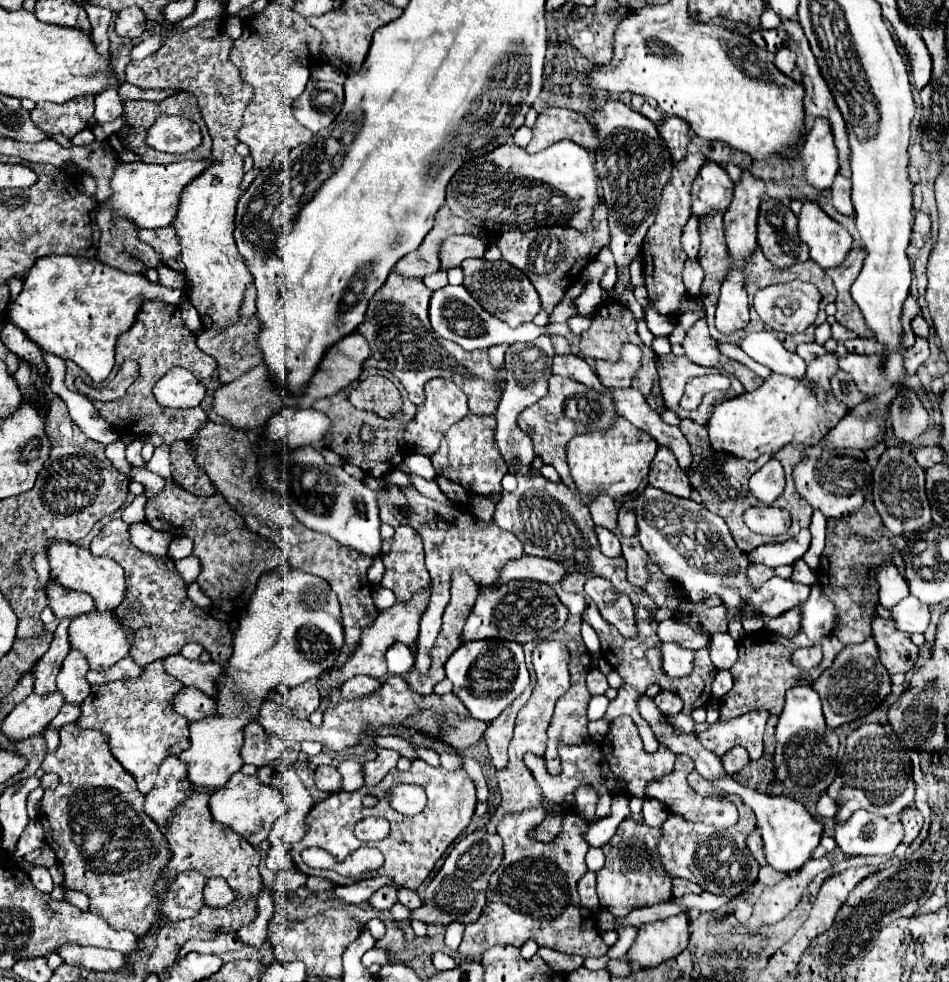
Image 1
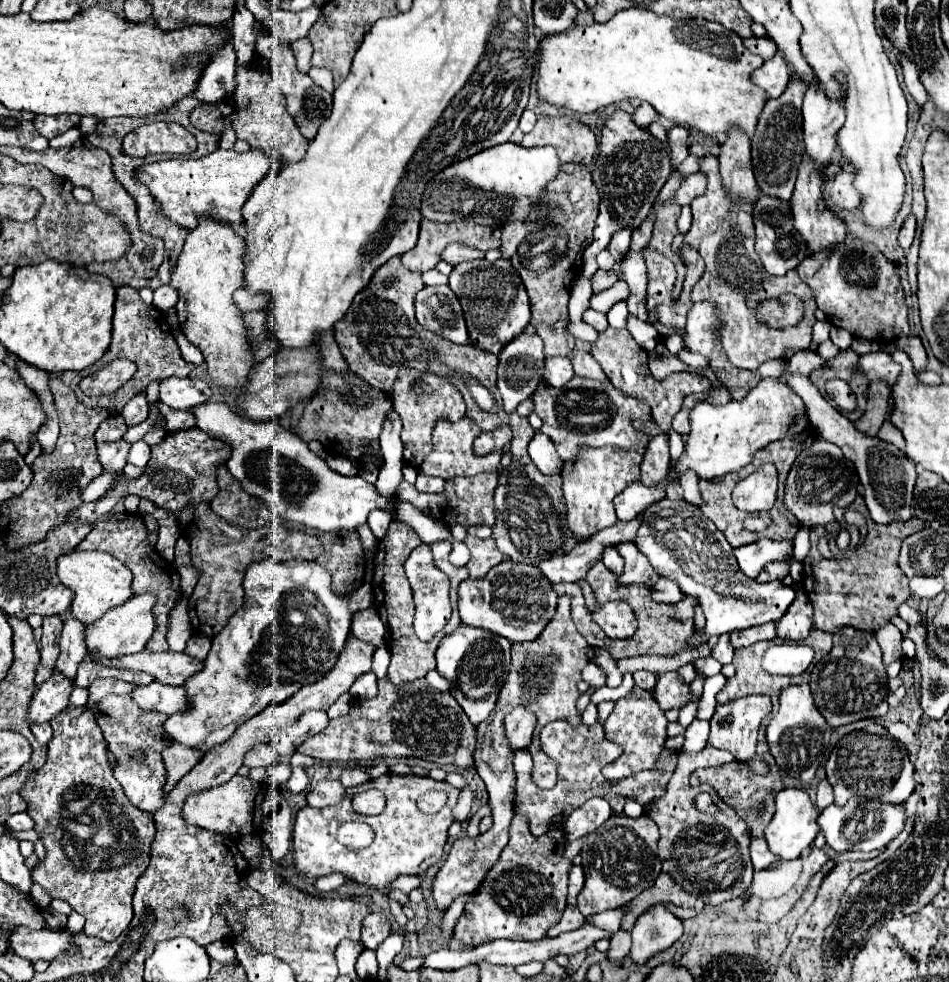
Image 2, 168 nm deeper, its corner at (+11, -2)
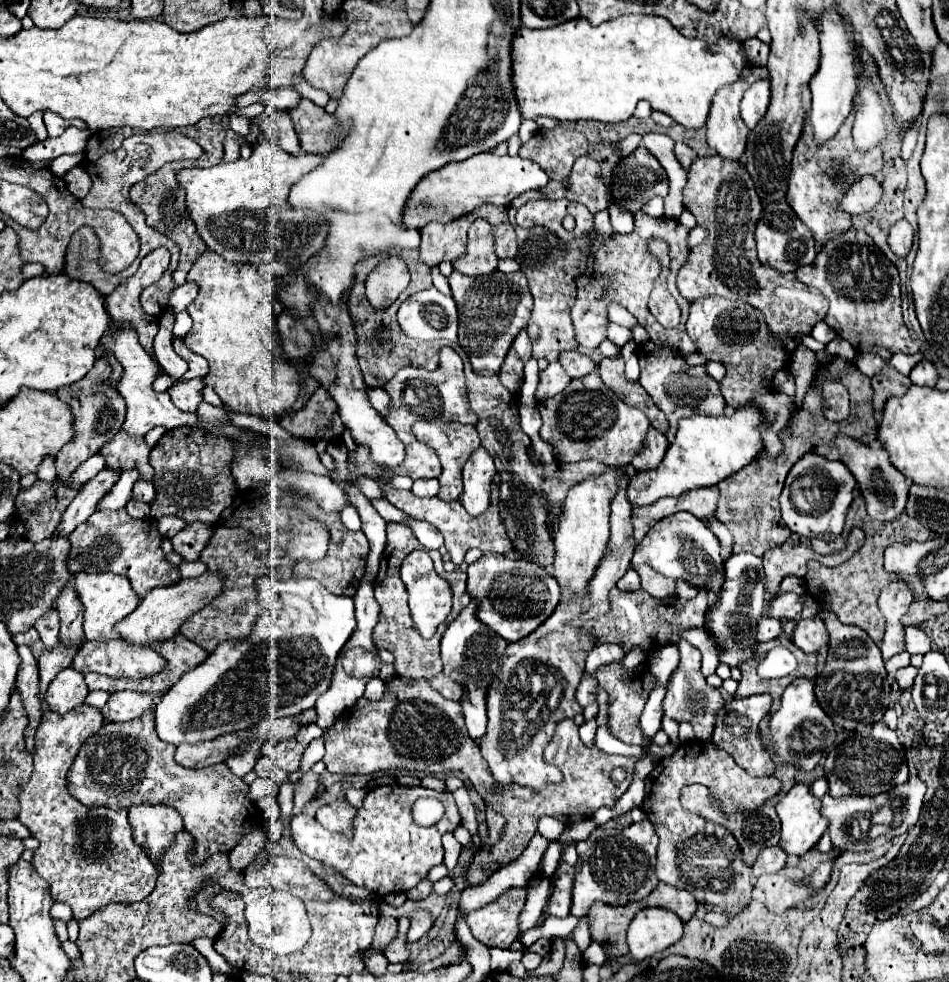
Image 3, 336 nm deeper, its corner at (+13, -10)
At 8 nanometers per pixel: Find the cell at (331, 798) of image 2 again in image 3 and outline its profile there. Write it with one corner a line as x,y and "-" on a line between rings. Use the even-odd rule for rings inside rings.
337,799
331,805
325,805
317,811
317,821
335,833
343,833
347,837
353,835
353,817
355,817
357,809
351,807
345,799

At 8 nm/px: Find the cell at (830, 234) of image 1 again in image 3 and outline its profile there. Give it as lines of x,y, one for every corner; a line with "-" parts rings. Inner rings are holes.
851,111
851,115
845,119
845,123
841,125
835,137
817,145
809,117
805,117
801,139
797,141
793,149
791,177
789,177
785,199
793,207
797,217
811,229
819,245
825,245
825,241
829,241
831,237
837,237
837,233
845,233
851,227
851,215
841,209
839,201
843,193
855,183
855,171
857,171
857,177
863,177
883,169
883,155
879,145
867,151
859,151
853,145
853,137
851,137
853,121
855,121
855,111

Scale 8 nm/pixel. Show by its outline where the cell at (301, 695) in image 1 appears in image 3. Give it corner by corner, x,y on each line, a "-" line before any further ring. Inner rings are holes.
309,725
309,727
301,727
291,739
281,741
277,745
263,745
261,753
263,757
271,759
277,767
285,769
285,771
297,771
299,769
299,761
303,751
307,749
307,745
317,739
323,731
317,725

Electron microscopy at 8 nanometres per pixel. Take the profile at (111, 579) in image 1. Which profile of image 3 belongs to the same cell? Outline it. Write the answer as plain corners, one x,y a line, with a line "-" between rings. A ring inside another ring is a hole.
81,573
73,577
73,585
79,591
81,603
85,605
85,639
119,639
121,635
115,631
115,623
125,619
129,613
137,609
141,599
133,591
129,579
125,575
115,575
115,573

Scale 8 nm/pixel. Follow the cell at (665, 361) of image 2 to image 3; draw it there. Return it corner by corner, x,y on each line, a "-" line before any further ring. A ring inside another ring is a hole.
653,341
637,347
639,365
641,365
641,387
651,395
653,403
667,415
669,427
665,437
673,441
673,435
677,431
677,421
681,417
691,417
695,413
703,415
721,415
725,409
725,399
721,395
719,383
705,373
705,365
689,367
683,357
677,357
673,349
665,345
655,345
-
651,349
651,351
649,351

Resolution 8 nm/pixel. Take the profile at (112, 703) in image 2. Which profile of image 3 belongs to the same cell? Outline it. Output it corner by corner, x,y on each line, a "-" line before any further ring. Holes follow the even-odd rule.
137,805
129,811
133,841
141,845
153,865
159,865
163,853
173,845
175,835
183,831
181,815
165,805

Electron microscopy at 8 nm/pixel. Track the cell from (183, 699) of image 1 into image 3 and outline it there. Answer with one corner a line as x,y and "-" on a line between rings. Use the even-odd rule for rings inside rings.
133,691
111,693
107,705
101,709
105,721
129,721
141,717
145,709
153,709
161,697
149,697

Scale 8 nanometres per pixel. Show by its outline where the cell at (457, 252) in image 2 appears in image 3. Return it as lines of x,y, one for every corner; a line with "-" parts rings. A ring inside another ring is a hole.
475,219
469,227
467,253
453,261
453,267
463,275
489,275
497,271
497,253
495,253
495,235
491,225
485,219

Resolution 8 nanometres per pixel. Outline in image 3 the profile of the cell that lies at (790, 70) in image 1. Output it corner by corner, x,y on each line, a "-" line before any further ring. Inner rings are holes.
757,81
745,91
741,101
741,119
749,129
755,129
755,125
765,117
769,97
771,97
769,81

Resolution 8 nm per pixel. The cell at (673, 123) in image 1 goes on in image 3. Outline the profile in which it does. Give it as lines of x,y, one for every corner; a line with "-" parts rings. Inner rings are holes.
681,141
675,143
675,155
677,155
679,163
681,163
685,169
689,169
691,163
693,163
693,159
697,157
697,153
695,153
691,147
687,147
685,143
681,143

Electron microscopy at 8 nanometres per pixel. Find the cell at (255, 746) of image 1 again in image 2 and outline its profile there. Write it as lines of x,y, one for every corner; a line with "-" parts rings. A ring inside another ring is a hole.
259,743
253,749
249,749
243,757
243,765
247,765
249,769
253,767
269,767
275,763
275,749
267,743

